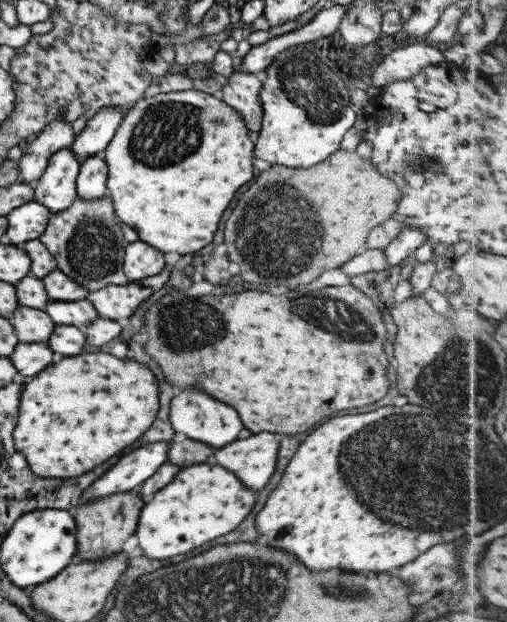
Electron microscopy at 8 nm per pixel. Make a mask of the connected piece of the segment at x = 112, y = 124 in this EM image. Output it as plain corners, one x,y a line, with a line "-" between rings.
118,106
100,108
92,118
86,120
86,126
77,137
74,137
73,143
69,146
74,158
81,162
90,158
92,154
102,152
114,137
122,117
122,111

